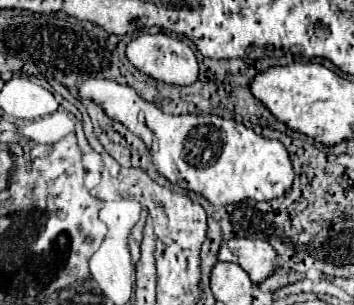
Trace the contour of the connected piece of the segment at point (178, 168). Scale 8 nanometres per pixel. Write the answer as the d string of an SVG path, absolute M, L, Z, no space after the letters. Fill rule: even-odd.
M88 79L80 87L80 97L96 101L112 121L122 123L138 135L150 149L158 173L172 185L194 191L216 207L240 203L244 199L270 201L282 197L294 181L286 147L280 141L256 135L234 119L216 115L164 115L132 87L110 79Z

